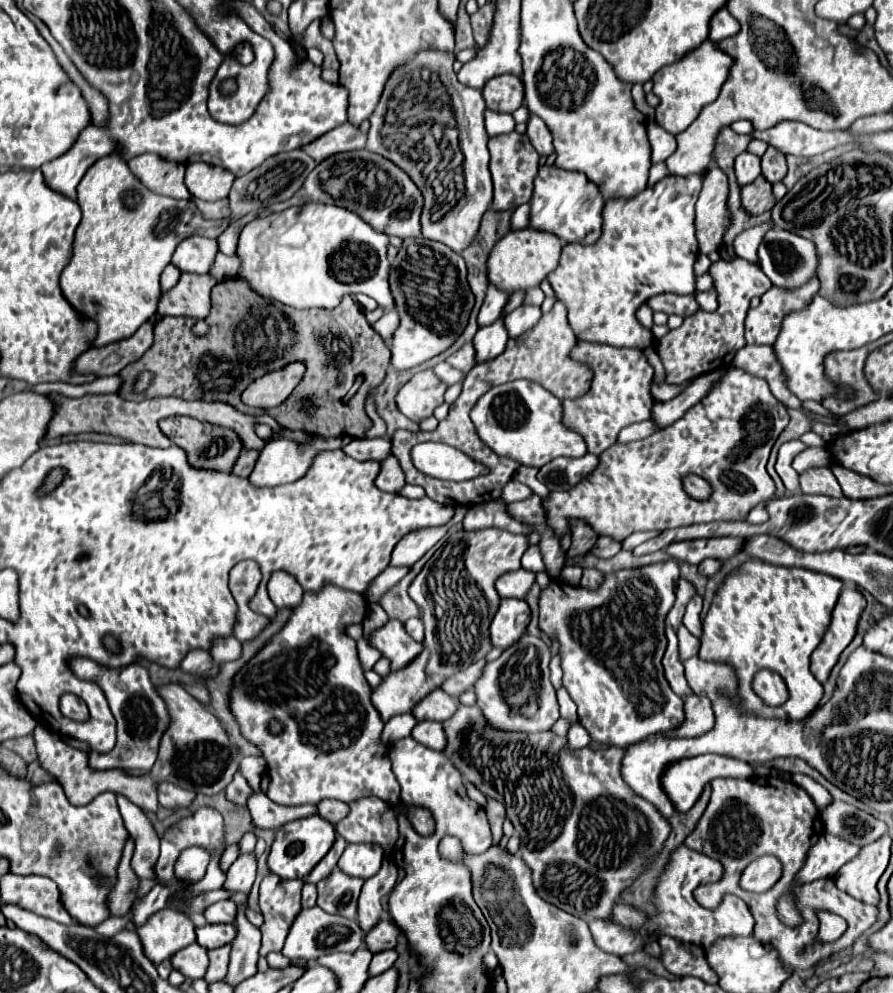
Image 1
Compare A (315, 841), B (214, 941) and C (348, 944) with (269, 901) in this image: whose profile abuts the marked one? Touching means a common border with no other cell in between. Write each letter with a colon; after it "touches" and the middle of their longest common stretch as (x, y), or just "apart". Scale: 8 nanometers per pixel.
A: touches (284, 878)
B: apart
C: touches (289, 929)

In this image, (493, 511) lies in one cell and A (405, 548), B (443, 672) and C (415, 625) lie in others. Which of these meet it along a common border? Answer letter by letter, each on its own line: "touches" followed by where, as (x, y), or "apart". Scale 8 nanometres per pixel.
A: touches (464, 514)
B: touches (494, 527)
C: apart

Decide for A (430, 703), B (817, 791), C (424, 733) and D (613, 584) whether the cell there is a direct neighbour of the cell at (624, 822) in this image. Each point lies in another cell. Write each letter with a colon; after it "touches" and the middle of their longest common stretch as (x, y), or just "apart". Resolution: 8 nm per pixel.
A: touches (452, 714)
B: apart
C: touches (445, 736)
D: touches (615, 745)

